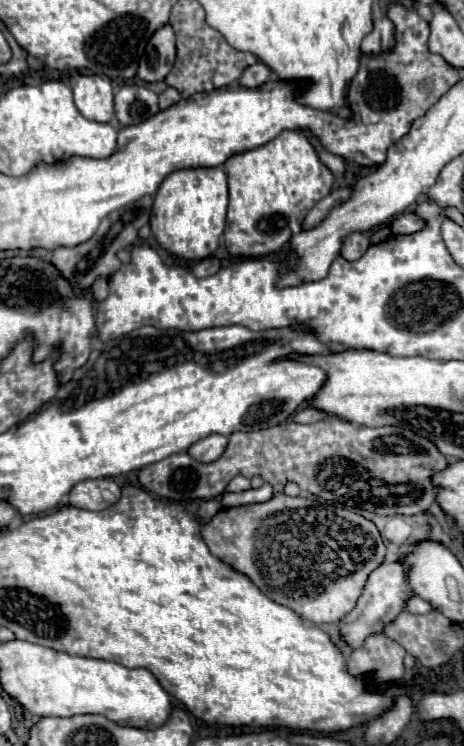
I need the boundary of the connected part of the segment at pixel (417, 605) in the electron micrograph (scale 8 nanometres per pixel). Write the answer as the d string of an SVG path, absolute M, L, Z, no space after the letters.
M412 596L412 598L408 600L406 610L412 612L412 614L428 614L428 612L432 610L432 606L430 606L426 600L422 600L420 596Z

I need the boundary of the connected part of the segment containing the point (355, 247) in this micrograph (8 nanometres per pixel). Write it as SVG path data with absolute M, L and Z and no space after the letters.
M350 234L342 246L342 258L346 260L360 260L370 246L368 234Z

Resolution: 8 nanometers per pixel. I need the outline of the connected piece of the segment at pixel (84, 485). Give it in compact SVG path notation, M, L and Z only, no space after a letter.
M84 480L70 490L68 502L72 506L84 508L84 510L104 510L118 500L120 492L116 492L116 490L118 490L118 486L112 484L112 480L108 480L108 482Z

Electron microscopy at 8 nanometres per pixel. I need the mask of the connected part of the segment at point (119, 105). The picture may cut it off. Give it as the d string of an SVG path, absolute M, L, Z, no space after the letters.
M124 85L114 96L116 118L120 126L136 126L160 112L158 96L145 85Z

